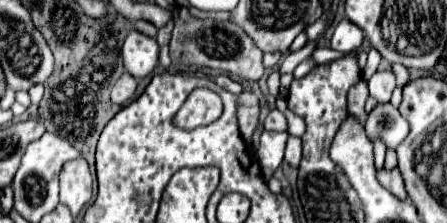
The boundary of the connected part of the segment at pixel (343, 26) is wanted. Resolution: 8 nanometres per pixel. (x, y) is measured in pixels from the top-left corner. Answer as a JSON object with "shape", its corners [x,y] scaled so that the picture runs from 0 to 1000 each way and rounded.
{"shape":[[[767,85],[749,121],[749,148],[740,166],[740,220],[785,238],[785,229],[799,229],[808,211],[808,184],[812,184],[808,130],[799,130],[799,112],[790,112],[781,85]]]}

